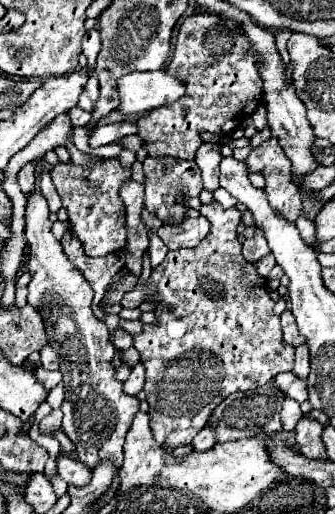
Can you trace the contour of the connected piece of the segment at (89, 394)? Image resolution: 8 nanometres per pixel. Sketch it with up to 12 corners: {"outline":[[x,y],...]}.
{"outline":[[25,196],[33,274],[65,382],[61,428],[77,460],[121,468],[139,400],[113,376],[93,288]]}

